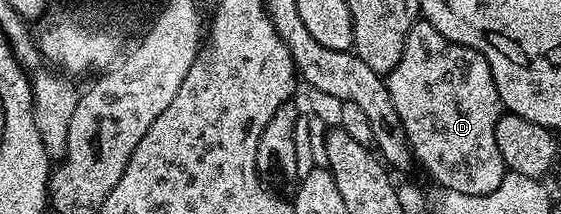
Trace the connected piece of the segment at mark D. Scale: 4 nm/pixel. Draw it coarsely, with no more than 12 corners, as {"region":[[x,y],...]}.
{"region":[[409,28],[385,86],[433,183],[487,195],[507,170],[479,51]]}

